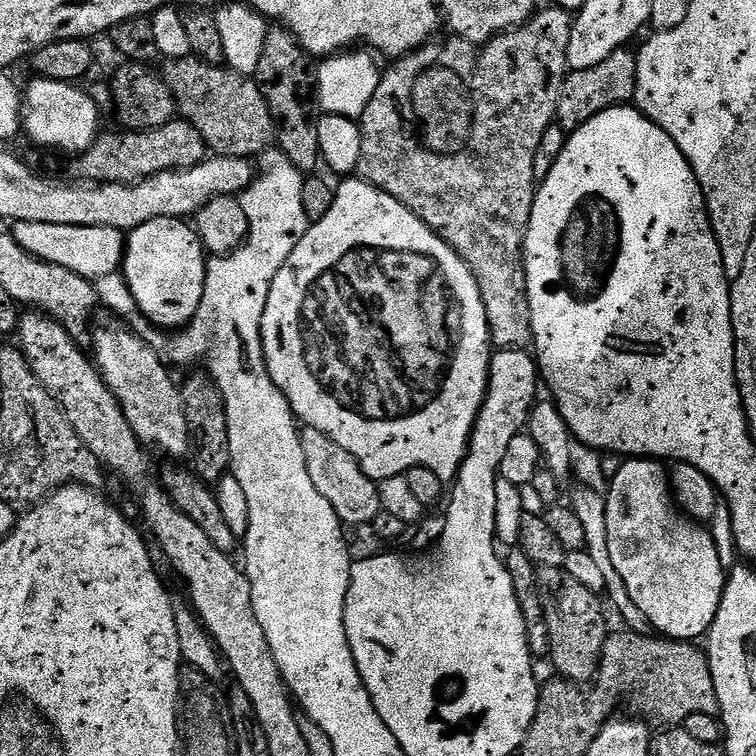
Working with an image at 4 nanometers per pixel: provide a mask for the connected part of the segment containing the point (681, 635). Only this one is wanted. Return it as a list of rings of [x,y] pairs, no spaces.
[[[655,458],[625,459],[610,477],[605,510],[610,559],[625,582],[630,598],[642,610],[651,627],[669,640],[696,642],[699,636],[700,639],[707,637],[722,602],[725,561],[718,554],[718,546],[714,546],[711,531],[677,509],[665,465]]]

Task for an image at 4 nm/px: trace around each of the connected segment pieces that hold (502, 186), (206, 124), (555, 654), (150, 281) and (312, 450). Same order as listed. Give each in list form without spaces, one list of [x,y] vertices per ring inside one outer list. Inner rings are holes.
[[[549,6],[533,11],[532,17],[507,32],[492,37],[484,44],[475,44],[469,40],[451,38],[445,44],[429,42],[407,52],[404,56],[393,59],[392,64],[381,75],[378,86],[370,98],[364,113],[358,118],[361,136],[361,157],[358,158],[356,172],[359,179],[373,184],[378,190],[390,194],[390,198],[398,198],[402,206],[406,206],[419,220],[426,222],[438,238],[442,238],[468,263],[469,270],[480,287],[482,302],[486,306],[488,332],[492,335],[493,345],[497,349],[519,348],[527,349],[532,344],[532,323],[530,322],[530,302],[526,290],[526,274],[524,273],[524,239],[530,226],[532,207],[536,201],[538,182],[534,178],[534,154],[538,154],[538,145],[542,142],[542,134],[555,121],[556,107],[560,101],[560,87],[570,69],[568,66],[568,47],[570,46],[570,30],[574,19],[573,13],[565,8]]]
[[[193,55],[164,60],[162,66],[166,86],[170,86],[170,94],[174,94],[179,119],[187,120],[202,134],[209,153],[256,158],[273,147],[276,123],[253,77],[238,74],[227,66],[207,64]]]
[[[537,568],[536,593],[542,598],[544,625],[550,634],[550,661],[563,679],[581,686],[595,681],[600,670],[600,655],[610,631],[608,620],[604,617],[601,597],[586,590],[582,582],[570,578],[562,568]]]
[[[154,218],[127,233],[122,275],[140,315],[148,319],[149,324],[161,330],[179,330],[186,327],[202,302],[207,273],[208,260],[204,246],[200,243],[200,235],[187,219]]]
[[[305,427],[300,434],[302,442],[302,455],[306,458],[306,470],[310,470],[310,479],[314,481],[314,486],[330,506],[338,514],[338,518],[345,525],[364,524],[371,525],[372,519],[382,511],[380,506],[380,490],[377,481],[371,480],[362,470],[359,462],[338,442],[330,442],[326,434],[318,430]]]

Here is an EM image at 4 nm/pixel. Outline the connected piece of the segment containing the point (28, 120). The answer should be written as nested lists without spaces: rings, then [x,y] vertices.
[[[36,78],[33,81],[33,84],[29,88],[25,87],[22,92],[22,128],[26,136],[28,132],[29,138],[44,148],[61,148],[62,151],[73,154],[86,151],[101,131],[100,112],[96,109],[95,102],[76,84],[54,82],[43,78]]]

